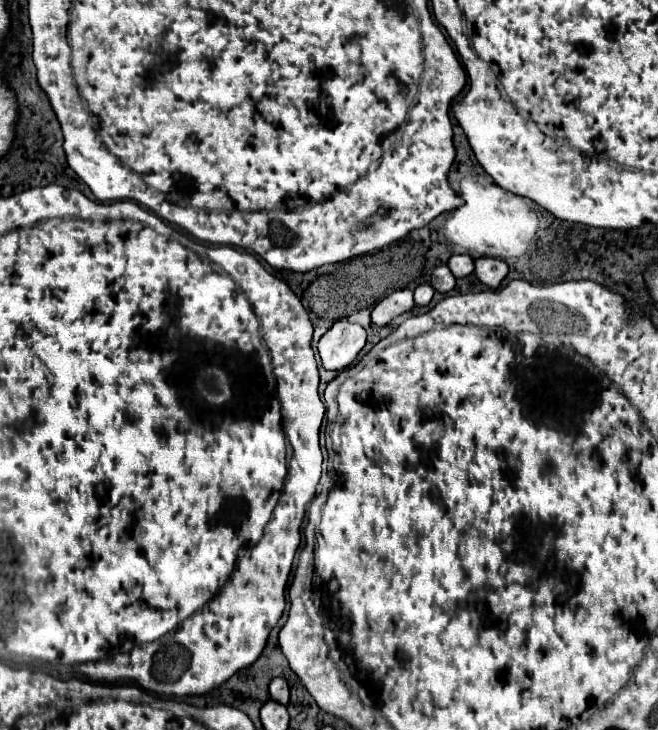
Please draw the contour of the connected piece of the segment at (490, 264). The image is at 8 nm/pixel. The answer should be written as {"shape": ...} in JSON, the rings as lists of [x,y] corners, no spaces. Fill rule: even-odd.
{"shape":[[[477,258],[475,260],[475,276],[481,284],[489,288],[499,288],[501,280],[507,276],[507,264],[495,258]]]}

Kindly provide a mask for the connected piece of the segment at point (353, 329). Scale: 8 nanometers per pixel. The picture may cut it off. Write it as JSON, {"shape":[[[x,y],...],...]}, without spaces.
{"shape":[[[347,320],[335,322],[319,340],[319,356],[325,370],[345,370],[367,342],[365,328]]]}

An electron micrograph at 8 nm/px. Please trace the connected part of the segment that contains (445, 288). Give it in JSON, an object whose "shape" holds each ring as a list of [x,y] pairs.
{"shape":[[[439,266],[433,270],[431,274],[431,286],[441,292],[441,294],[447,294],[455,288],[455,276],[451,274],[451,270],[447,266]]]}

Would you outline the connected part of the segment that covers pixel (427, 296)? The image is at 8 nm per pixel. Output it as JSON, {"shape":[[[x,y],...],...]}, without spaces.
{"shape":[[[421,284],[415,288],[415,304],[419,306],[427,306],[433,298],[433,288],[429,284]]]}

